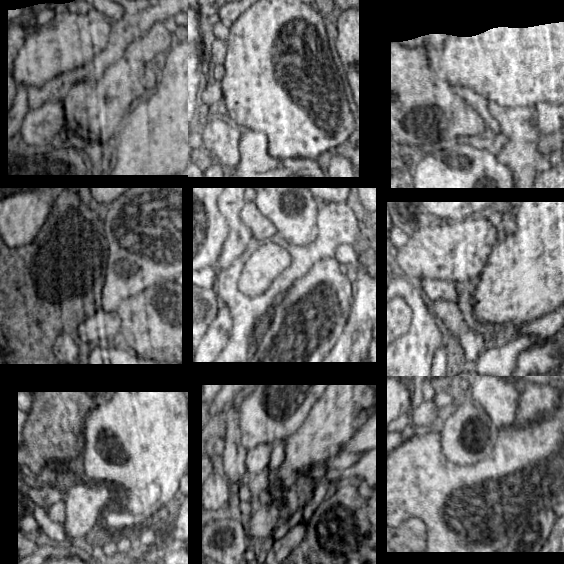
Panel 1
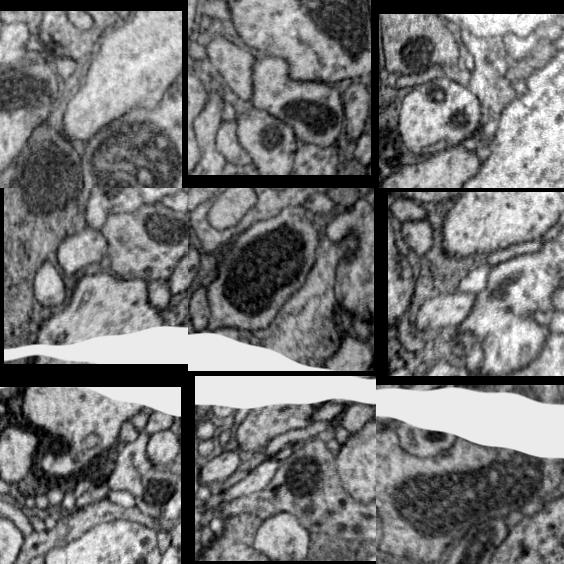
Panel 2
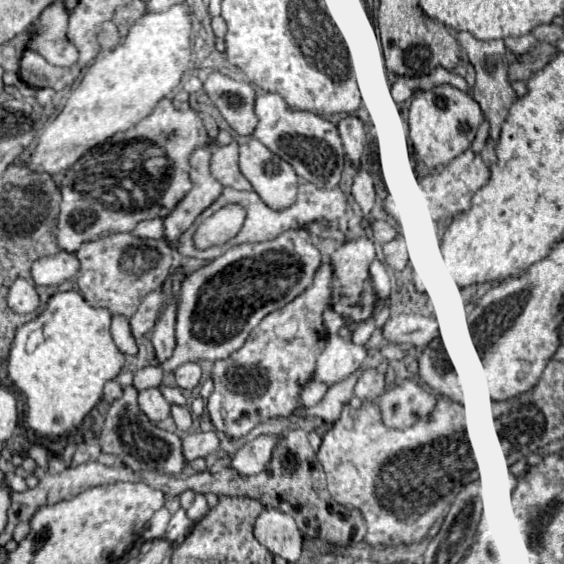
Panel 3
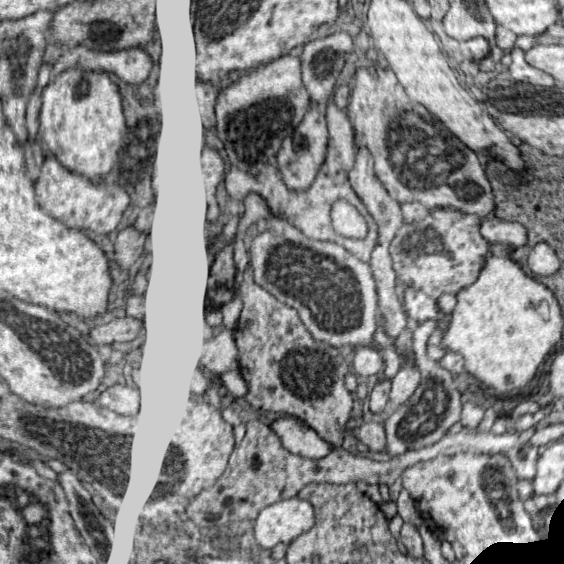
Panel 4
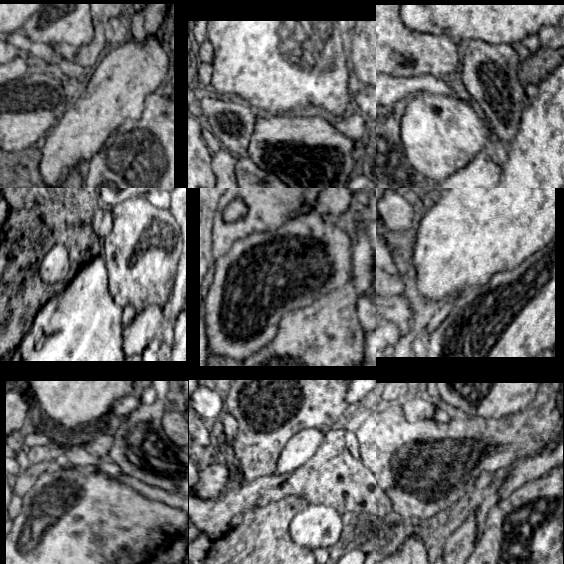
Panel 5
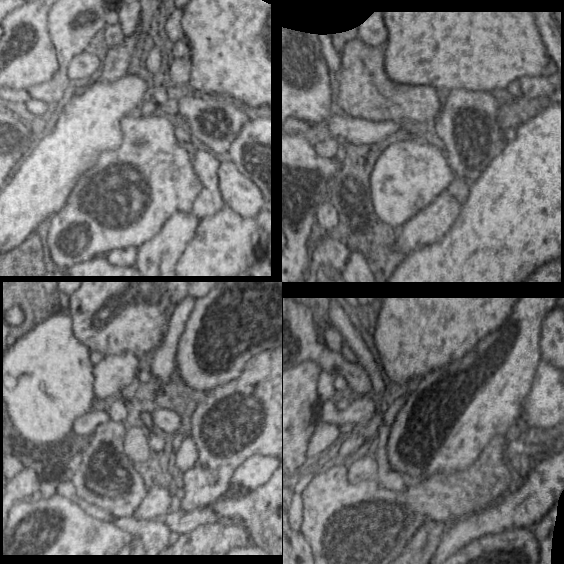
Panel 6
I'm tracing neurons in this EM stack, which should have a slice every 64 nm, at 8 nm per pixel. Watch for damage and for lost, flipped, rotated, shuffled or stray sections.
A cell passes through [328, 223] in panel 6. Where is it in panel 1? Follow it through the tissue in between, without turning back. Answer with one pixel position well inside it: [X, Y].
[397, 237]

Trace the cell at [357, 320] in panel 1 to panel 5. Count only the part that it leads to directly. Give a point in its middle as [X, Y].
[299, 389]

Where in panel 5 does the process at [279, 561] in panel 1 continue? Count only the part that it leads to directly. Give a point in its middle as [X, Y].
[303, 445]

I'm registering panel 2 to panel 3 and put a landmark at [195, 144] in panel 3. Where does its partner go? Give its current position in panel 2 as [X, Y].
[201, 111]

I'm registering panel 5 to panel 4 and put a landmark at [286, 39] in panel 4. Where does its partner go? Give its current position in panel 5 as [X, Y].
[261, 99]

